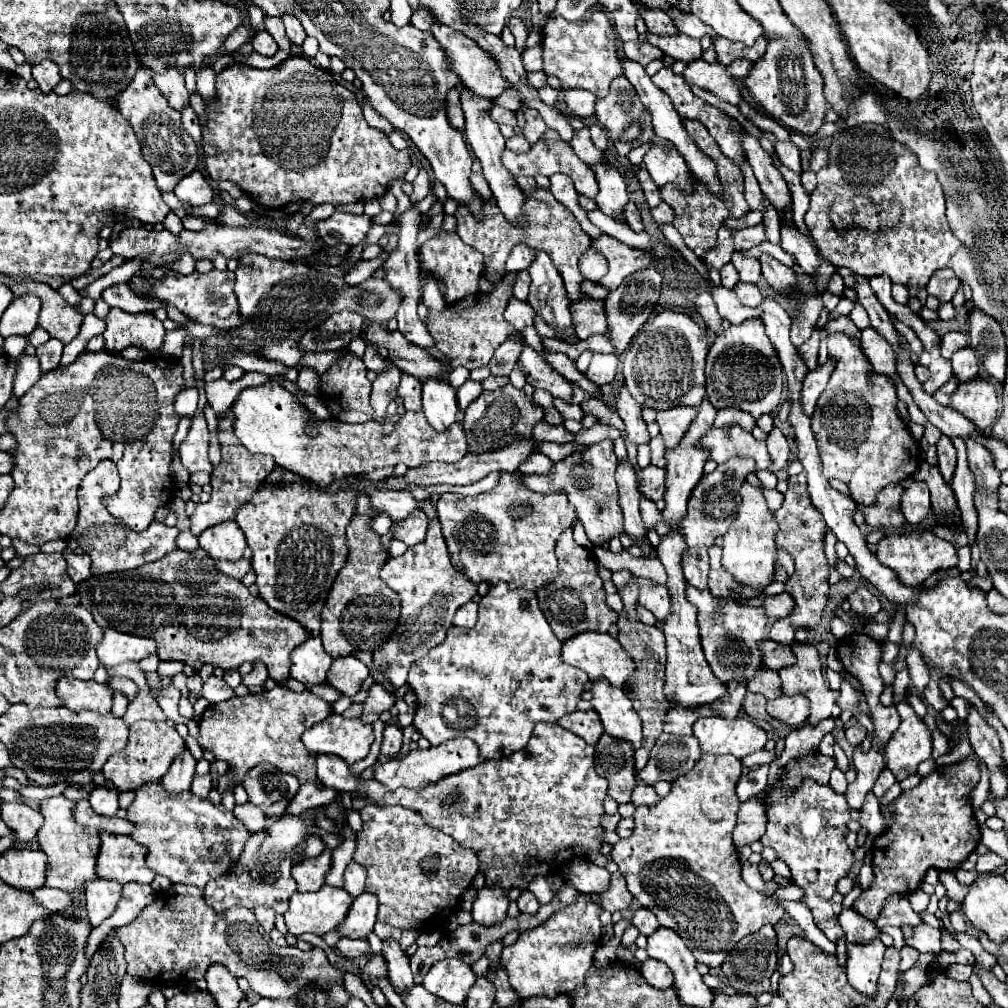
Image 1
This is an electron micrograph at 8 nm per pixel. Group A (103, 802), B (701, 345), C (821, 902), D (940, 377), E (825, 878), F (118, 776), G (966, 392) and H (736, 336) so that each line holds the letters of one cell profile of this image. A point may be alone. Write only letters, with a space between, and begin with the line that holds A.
A
B
C E
D
F
G
H

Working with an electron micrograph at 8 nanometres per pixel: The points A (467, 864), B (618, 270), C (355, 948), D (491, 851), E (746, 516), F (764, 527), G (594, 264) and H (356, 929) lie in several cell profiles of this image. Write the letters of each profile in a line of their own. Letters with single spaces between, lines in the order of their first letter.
A
B
C
D
E F
G
H

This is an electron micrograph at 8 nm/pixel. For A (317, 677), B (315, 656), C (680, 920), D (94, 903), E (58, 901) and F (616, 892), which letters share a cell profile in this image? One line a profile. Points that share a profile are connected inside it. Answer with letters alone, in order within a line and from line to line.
A B
C
D
E
F

